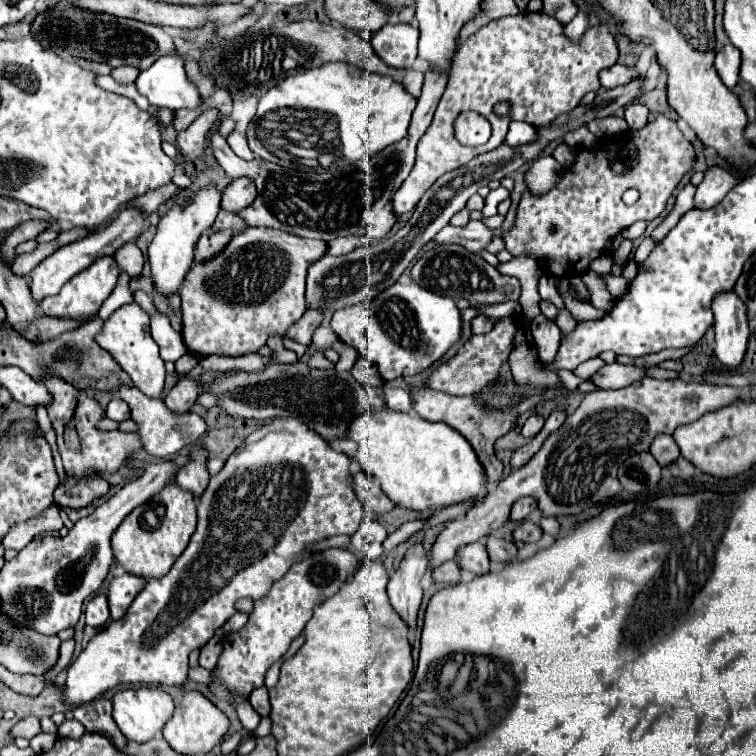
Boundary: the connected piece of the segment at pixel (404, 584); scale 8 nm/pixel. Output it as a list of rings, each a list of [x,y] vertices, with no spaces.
[[[416,547],[406,551],[404,561],[400,563],[400,569],[390,577],[388,581],[388,599],[392,609],[406,621],[410,639],[416,631],[416,617],[422,601],[422,589],[420,579],[428,569],[428,557],[420,553]]]

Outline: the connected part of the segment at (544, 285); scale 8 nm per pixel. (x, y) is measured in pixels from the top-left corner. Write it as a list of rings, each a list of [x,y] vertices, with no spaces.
[[[543,273],[538,281],[538,293],[544,300],[553,303],[558,309],[565,309],[565,305],[558,295],[556,289],[556,278],[547,273]]]

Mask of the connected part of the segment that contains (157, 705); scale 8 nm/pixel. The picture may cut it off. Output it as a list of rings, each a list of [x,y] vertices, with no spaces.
[[[126,689],[114,695],[114,721],[136,743],[154,739],[174,713],[174,701],[160,689]]]

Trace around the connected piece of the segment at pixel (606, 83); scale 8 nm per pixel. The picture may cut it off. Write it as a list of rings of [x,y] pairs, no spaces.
[[[620,63],[600,71],[600,81],[602,81],[602,87],[606,87],[606,89],[618,87],[618,85],[626,85],[626,83],[638,79],[638,77],[642,77],[642,75],[634,67],[620,65]]]

